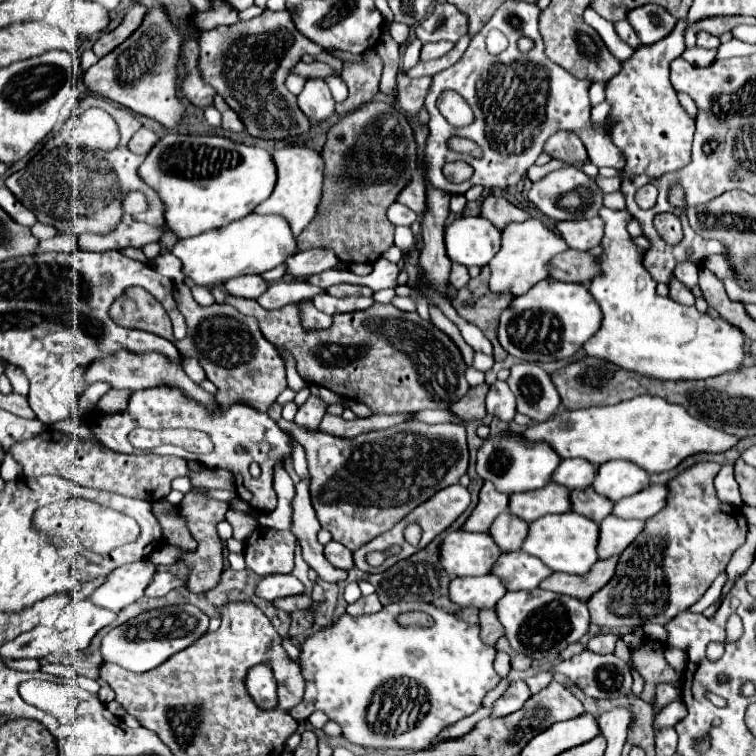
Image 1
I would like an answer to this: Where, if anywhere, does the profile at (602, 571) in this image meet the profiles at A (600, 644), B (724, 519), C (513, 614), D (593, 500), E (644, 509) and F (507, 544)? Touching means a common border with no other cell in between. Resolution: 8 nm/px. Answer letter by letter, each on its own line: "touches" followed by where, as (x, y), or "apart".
A: apart
B: touches (608, 581)
C: touches (563, 594)
D: apart
E: apart
F: apart

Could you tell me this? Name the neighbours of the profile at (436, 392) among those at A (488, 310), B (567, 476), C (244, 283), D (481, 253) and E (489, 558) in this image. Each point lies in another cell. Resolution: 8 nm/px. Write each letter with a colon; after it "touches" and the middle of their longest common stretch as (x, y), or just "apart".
A: apart
B: apart
C: touches (245, 298)
D: apart
E: apart

